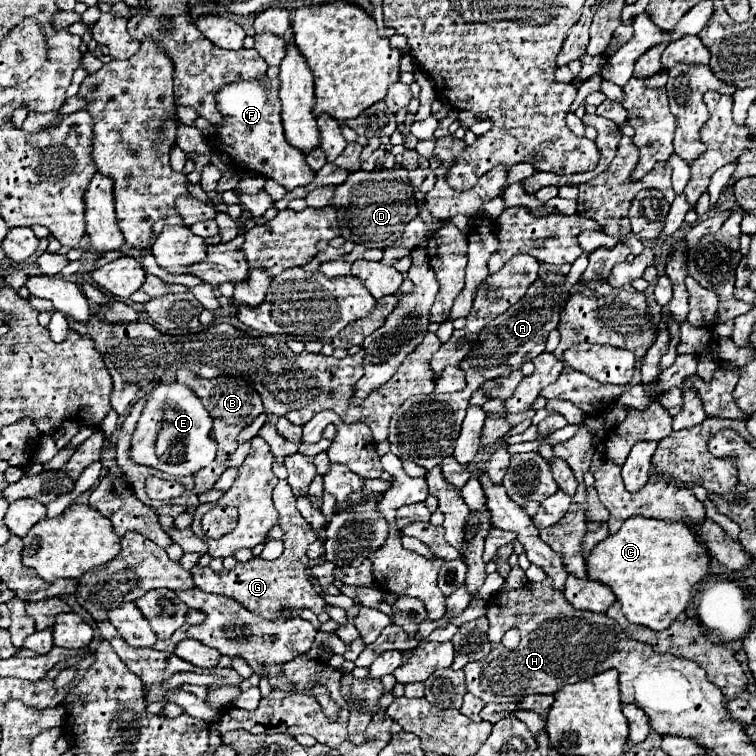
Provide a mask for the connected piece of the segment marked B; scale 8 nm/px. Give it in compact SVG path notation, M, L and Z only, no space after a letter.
M179 370L177 372L177 380L185 382L195 394L197 398L205 404L207 412L213 418L213 438L217 440L217 456L213 460L213 464L209 464L207 468L199 470L195 474L195 494L203 494L207 492L217 480L219 476L225 472L225 460L231 452L237 450L237 434L251 424L251 420L255 420L259 414L263 414L263 404L261 404L261 396L253 390L251 384L247 384L243 378L233 378L233 376L217 376L211 380L203 380L203 378L189 378L187 370Z

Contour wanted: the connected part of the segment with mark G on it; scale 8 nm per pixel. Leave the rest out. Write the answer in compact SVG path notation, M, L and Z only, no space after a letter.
M279 480L279 484L275 486L273 502L275 502L275 508L279 512L279 526L285 532L283 554L277 560L271 560L271 562L263 560L263 558L253 558L249 562L237 564L233 570L227 570L227 572L225 570L213 572L209 566L207 568L193 566L191 574L193 574L195 586L203 592L213 592L213 594L233 598L239 604L243 604L245 608L249 608L251 612L257 612L259 616L263 616L267 620L279 618L283 610L297 612L297 610L309 608L311 612L319 614L325 608L325 600L315 592L313 584L309 582L309 578L305 574L307 562L309 562L305 552L307 552L307 546L317 540L317 534L305 522L305 518L299 514L297 506L295 506L295 496L293 496L287 480Z

